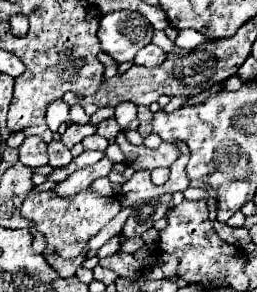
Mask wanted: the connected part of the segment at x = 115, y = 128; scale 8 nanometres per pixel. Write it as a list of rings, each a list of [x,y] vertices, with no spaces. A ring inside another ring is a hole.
[[[106,118],[106,120],[102,120],[102,122],[98,124],[98,132],[100,132],[106,140],[114,140],[116,134],[120,132],[120,126],[118,126],[118,122],[116,122],[114,118]]]

